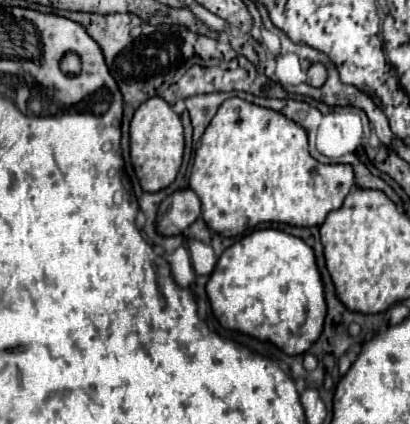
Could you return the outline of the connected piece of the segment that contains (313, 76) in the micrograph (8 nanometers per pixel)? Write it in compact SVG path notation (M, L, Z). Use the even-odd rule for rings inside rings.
M312 63L308 69L308 85L322 87L326 81L326 67L322 63Z

